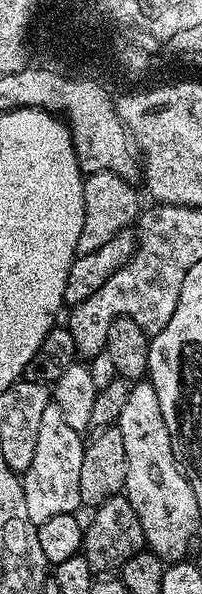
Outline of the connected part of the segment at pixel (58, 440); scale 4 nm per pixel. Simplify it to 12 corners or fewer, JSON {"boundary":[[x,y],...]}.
{"boundary":[[51,400],[21,475],[28,520],[82,506],[83,435]]}

